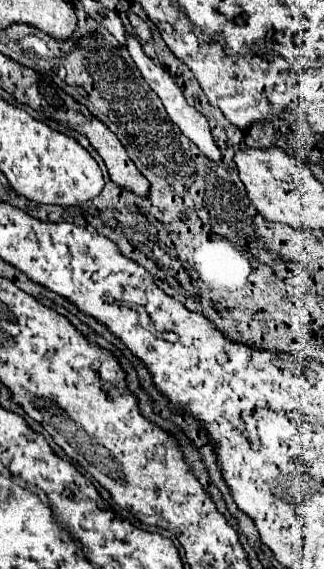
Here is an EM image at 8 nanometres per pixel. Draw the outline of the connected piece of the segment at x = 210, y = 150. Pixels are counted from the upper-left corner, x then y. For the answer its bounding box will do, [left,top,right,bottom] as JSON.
[128,36,222,164]

